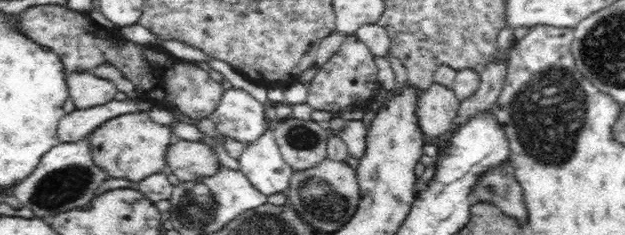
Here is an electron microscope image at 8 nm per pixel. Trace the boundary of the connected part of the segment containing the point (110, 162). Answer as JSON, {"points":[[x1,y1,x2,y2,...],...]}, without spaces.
{"points":[[136,111,109,119,88,135,93,161,109,177,122,177,138,183,155,173,168,174,168,148,177,141,170,125,158,124,148,112]]}

